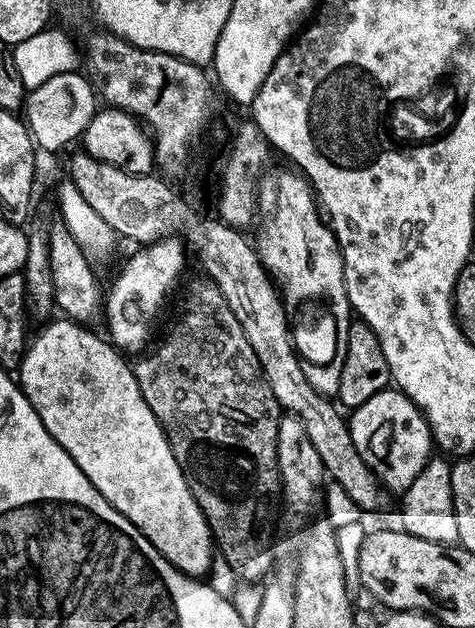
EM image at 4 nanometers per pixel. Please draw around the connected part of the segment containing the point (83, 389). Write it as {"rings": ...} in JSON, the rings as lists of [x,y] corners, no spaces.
{"rings":[[[63,316],[49,321],[43,328],[45,328],[45,330],[42,331],[33,342],[31,339],[31,341],[27,343],[24,351],[24,359],[20,361],[18,371],[18,385],[20,389],[23,390],[25,396],[30,400],[34,412],[38,412],[38,420],[42,420],[46,432],[50,432],[50,436],[54,436],[56,443],[71,456],[74,460],[74,464],[78,464],[80,471],[87,476],[90,480],[90,484],[94,484],[94,488],[98,493],[118,512],[122,512],[122,516],[126,516],[126,520],[130,520],[130,524],[134,524],[138,527],[146,536],[146,540],[150,540],[150,544],[154,544],[154,548],[158,548],[158,552],[162,552],[162,556],[167,562],[174,564],[174,568],[178,568],[183,574],[188,574],[192,578],[200,578],[201,576],[207,575],[211,568],[212,557],[214,555],[212,530],[208,527],[207,518],[205,518],[202,511],[198,508],[198,504],[190,492],[186,476],[174,456],[172,445],[168,443],[164,429],[160,426],[159,420],[154,416],[154,412],[150,412],[150,408],[138,388],[136,372],[130,365],[129,359],[125,357],[107,337],[104,337],[105,339],[99,338],[99,336],[92,331],[95,329],[89,328],[87,325],[79,322],[73,322]]]}

